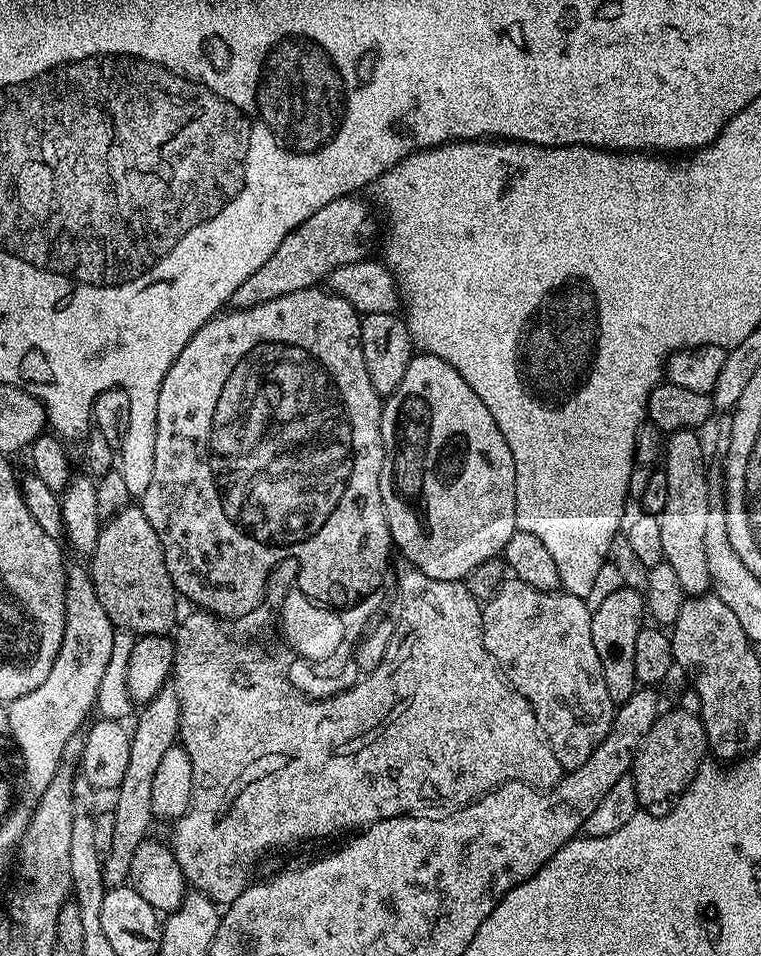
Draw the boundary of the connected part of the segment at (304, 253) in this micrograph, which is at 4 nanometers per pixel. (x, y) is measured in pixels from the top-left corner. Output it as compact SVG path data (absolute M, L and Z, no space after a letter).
M356 194L343 196L322 206L322 210L314 210L314 214L310 214L302 226L282 238L282 246L278 246L278 250L266 258L265 264L258 266L258 270L254 270L254 274L250 274L250 278L246 278L246 282L234 290L231 307L252 308L298 290L315 288L327 281L328 275L338 270L338 266L371 257L372 243L376 240L376 216L372 213L373 205L368 205L360 198Z

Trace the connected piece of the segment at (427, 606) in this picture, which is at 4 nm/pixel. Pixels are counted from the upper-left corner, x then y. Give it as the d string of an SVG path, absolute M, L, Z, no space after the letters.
M400 558L395 561L400 571L400 585L404 591L404 620L400 620L400 632L396 632L396 640L392 640L392 649L388 651L388 660L384 668L368 680L368 684L360 684L356 692L348 692L348 696L340 696L340 700L328 700L328 704L308 704L288 688L286 680L280 680L276 669L268 662L266 654L269 649L259 643L229 643L221 635L220 628L212 623L199 610L192 610L188 617L181 619L174 629L174 666L172 676L174 687L180 699L180 735L178 744L189 755L193 767L192 800L188 809L175 821L176 829L172 832L170 849L176 856L178 866L187 883L197 892L203 892L217 905L227 906L253 883L252 871L256 868L260 856L272 852L275 848L284 848L287 844L296 844L299 840L316 840L319 836L332 836L335 832L344 832L347 828L363 830L369 824L377 824L380 820L395 816L415 816L428 814L433 810L455 810L471 804L479 796L500 784L513 780L529 784L531 788L547 790L554 787L562 779L562 769L558 758L554 758L554 750L548 745L548 739L538 726L538 718L516 689L504 678L503 671L496 659L490 655L482 638L481 601L475 600L466 590L464 583L458 580L439 580L422 574L413 564Z

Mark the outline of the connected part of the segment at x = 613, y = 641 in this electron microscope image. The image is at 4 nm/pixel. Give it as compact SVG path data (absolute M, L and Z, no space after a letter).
M619 588L605 598L602 606L592 609L590 634L594 634L594 650L598 650L598 662L602 662L602 674L606 674L606 691L613 705L627 702L636 693L638 681L634 674L634 646L638 634L646 624L646 601L635 588Z

